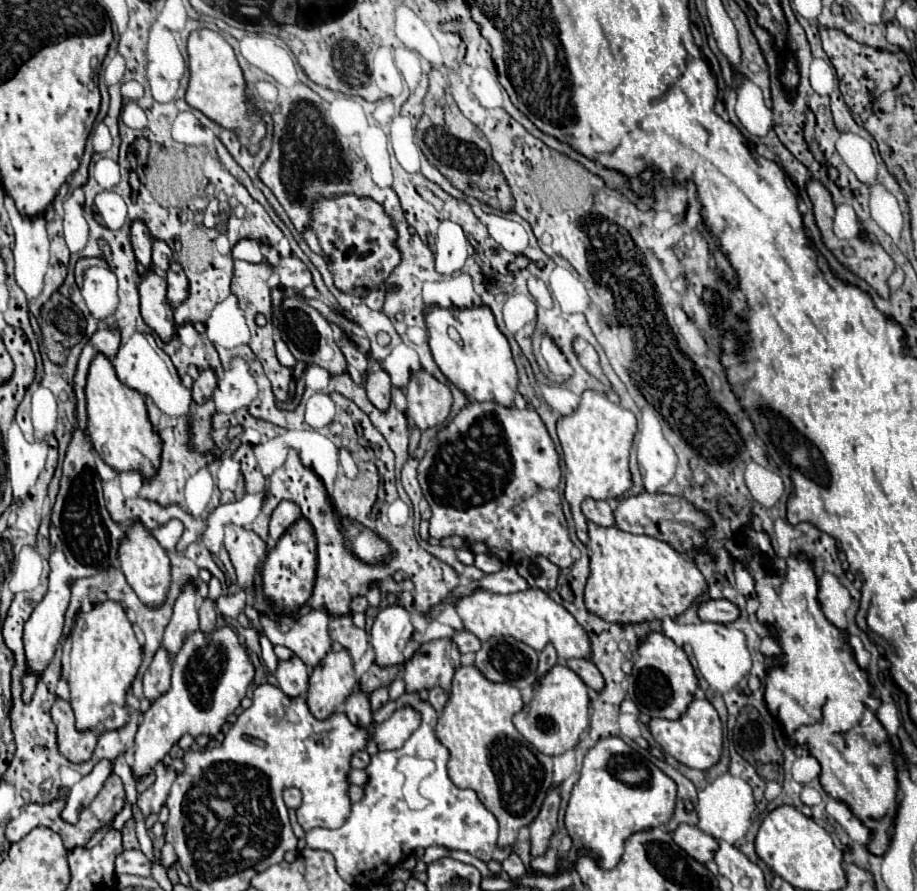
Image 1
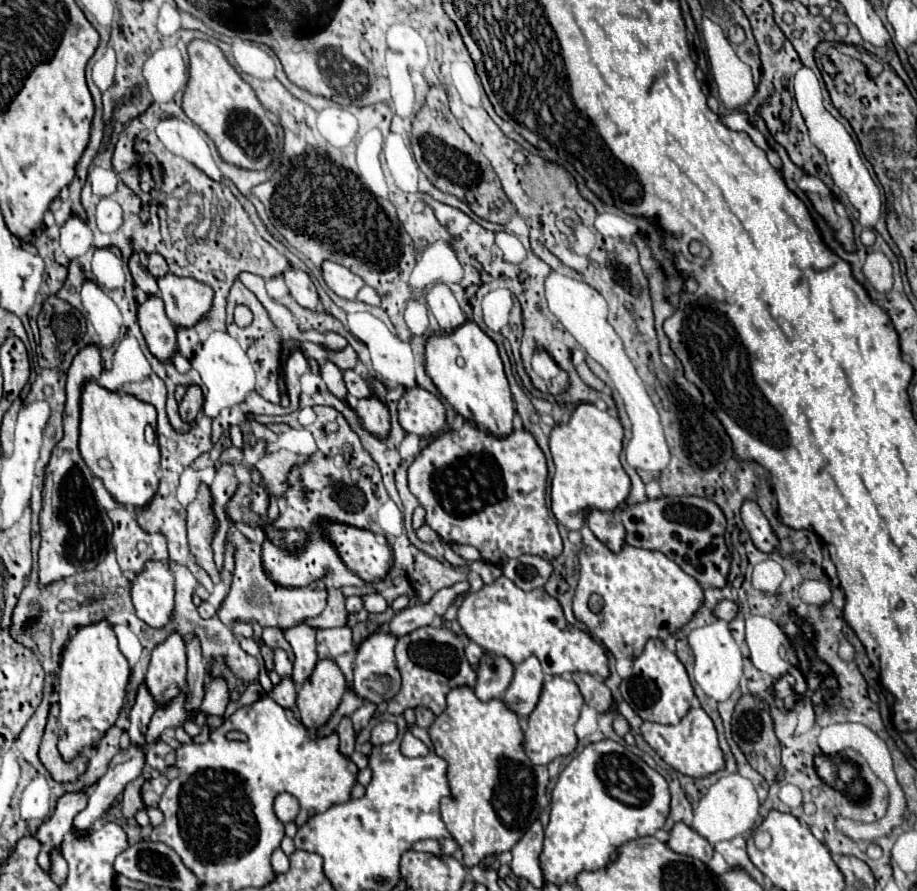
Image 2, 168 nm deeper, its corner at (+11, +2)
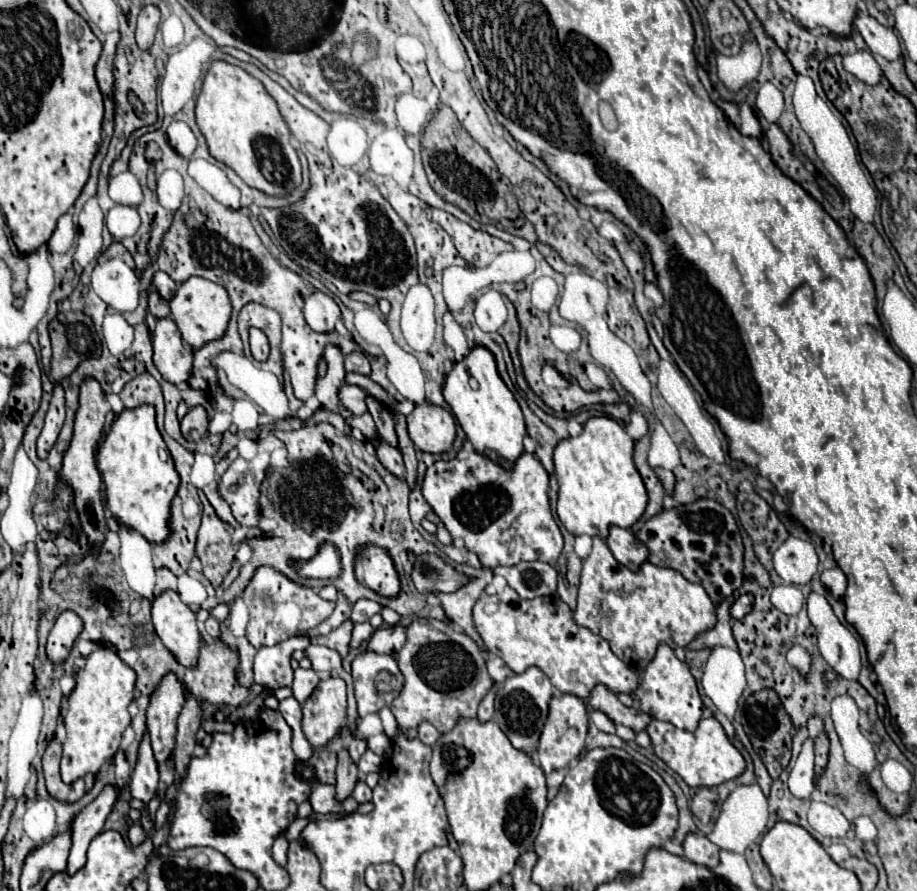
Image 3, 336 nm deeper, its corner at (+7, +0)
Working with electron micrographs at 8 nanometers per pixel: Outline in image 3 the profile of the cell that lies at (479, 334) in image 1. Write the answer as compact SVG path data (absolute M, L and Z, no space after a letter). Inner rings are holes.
M474 346L468 356L464 356L460 362L454 362L452 370L444 378L442 394L450 404L454 416L458 418L462 430L466 432L468 440L472 442L474 450L482 454L496 454L510 464L524 452L522 440L526 436L526 426L522 410L514 394L502 382L494 354L488 348ZM470 376L478 382L478 388L470 386Z

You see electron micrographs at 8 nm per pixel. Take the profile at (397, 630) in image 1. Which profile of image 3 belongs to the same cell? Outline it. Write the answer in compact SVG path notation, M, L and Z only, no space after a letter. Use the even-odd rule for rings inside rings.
M366 650L354 658L352 678L358 716L390 706L404 688L404 676L394 656L376 654L372 650Z

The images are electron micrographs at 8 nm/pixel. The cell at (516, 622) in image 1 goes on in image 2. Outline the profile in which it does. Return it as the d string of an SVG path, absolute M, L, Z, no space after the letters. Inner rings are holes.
M500 576L494 584L484 586L476 594L468 594L458 610L458 622L464 634L486 652L506 656L512 664L520 664L528 656L536 656L542 664L542 672L552 676L586 672L606 680L610 676L608 656L604 646L588 632L568 626L562 606L556 598L546 594L542 588L524 592L516 588L506 576Z

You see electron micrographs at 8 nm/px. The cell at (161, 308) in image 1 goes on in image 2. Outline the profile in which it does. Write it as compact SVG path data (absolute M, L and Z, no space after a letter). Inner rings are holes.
M148 296L148 300L138 308L138 322L148 350L160 362L172 360L178 350L176 328L174 324L168 324L168 316L164 316L164 302L158 296Z

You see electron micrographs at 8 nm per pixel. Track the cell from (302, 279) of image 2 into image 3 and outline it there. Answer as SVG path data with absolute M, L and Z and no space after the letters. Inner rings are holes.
M314 290L312 294L304 294L302 310L308 326L316 332L330 332L334 330L336 320L340 320L340 308L330 296L326 296L320 290Z

